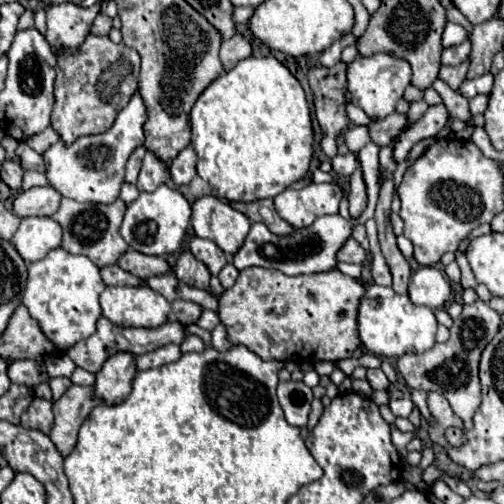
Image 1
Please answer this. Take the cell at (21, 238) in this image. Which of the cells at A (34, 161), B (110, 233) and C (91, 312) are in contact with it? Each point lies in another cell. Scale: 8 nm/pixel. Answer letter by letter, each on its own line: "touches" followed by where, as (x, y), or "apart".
A: apart
B: touches (60, 227)
C: touches (44, 256)

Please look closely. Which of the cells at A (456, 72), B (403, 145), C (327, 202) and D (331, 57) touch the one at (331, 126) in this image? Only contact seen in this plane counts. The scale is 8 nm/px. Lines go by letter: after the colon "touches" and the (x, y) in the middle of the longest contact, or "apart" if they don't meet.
A: apart
B: apart
C: apart
D: touches (326, 66)

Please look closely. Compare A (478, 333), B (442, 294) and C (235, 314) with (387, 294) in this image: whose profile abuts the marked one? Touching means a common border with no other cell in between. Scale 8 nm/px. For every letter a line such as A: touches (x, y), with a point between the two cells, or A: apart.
A: touches (416, 352)
B: touches (418, 304)
C: touches (357, 317)

